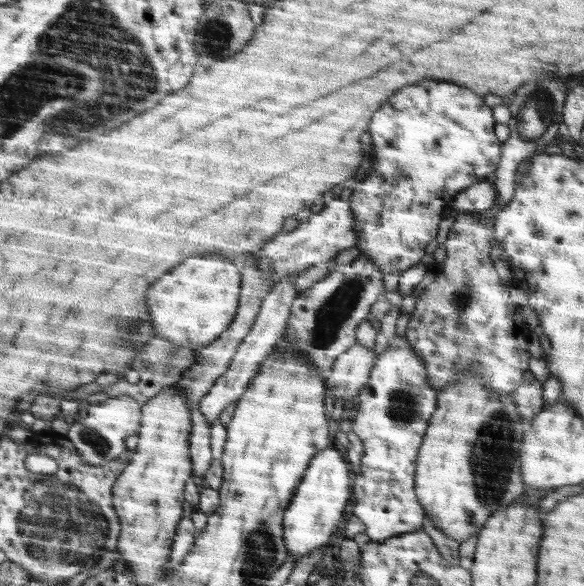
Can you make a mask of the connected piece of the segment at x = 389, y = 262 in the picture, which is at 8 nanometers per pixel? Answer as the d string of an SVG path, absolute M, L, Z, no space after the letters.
M421 80L419 84L395 92L395 96L379 108L379 116L371 118L369 134L374 149L368 154L371 172L354 184L350 197L354 226L359 234L359 256L366 256L384 275L402 273L424 258L425 246L437 236L443 204L451 202L457 192L465 191L498 170L502 149L493 128L495 118L485 97L463 85Z

